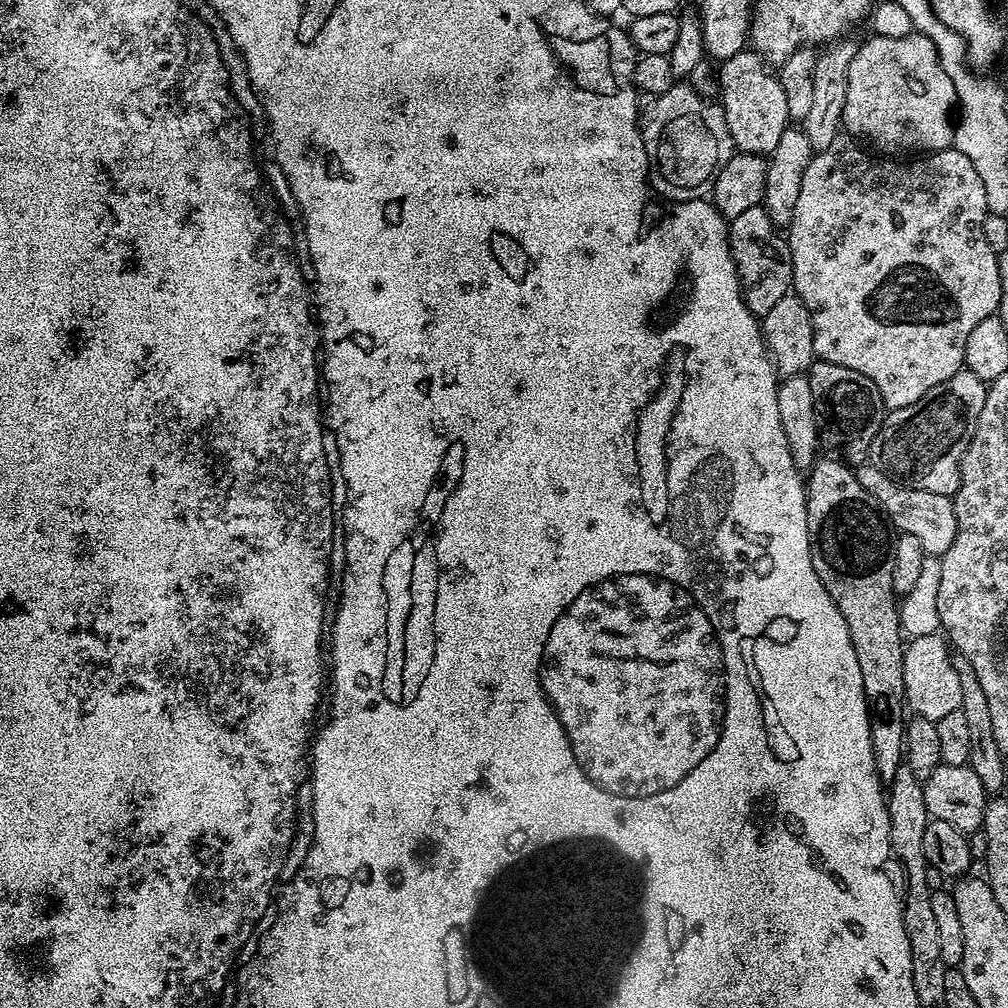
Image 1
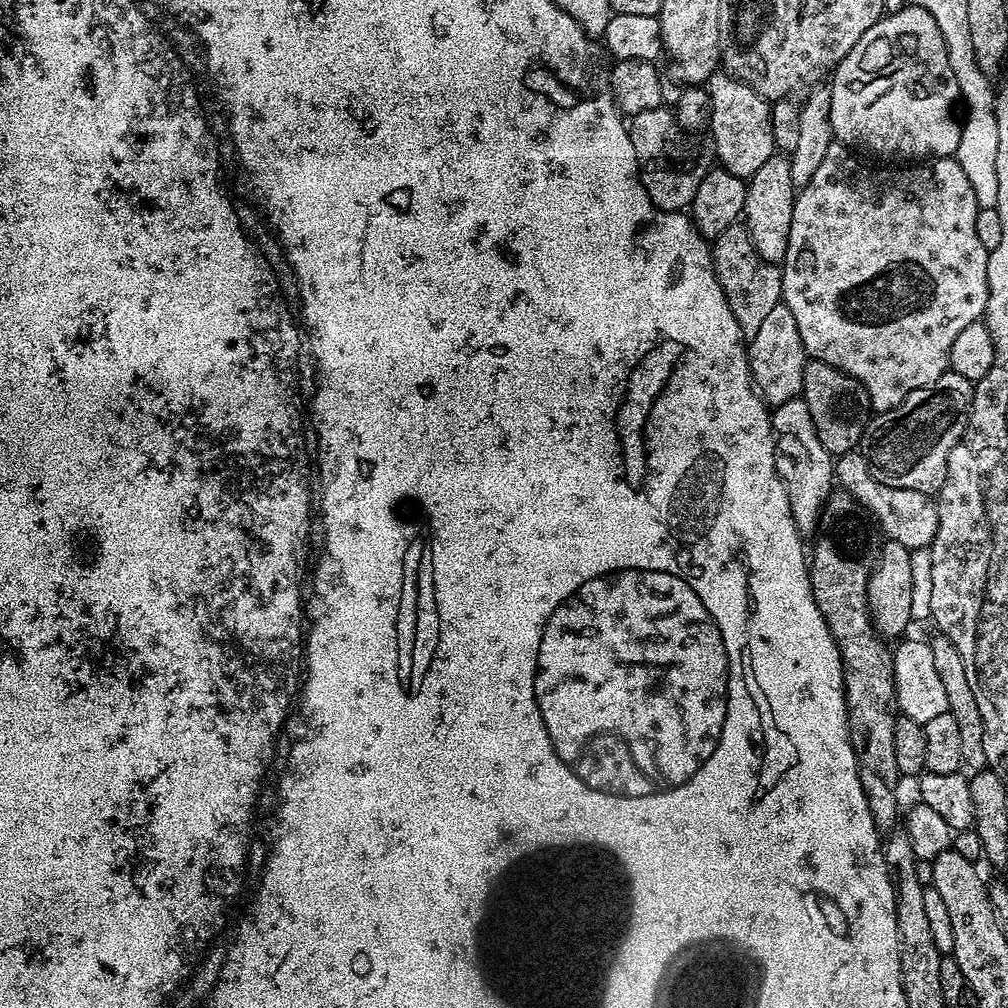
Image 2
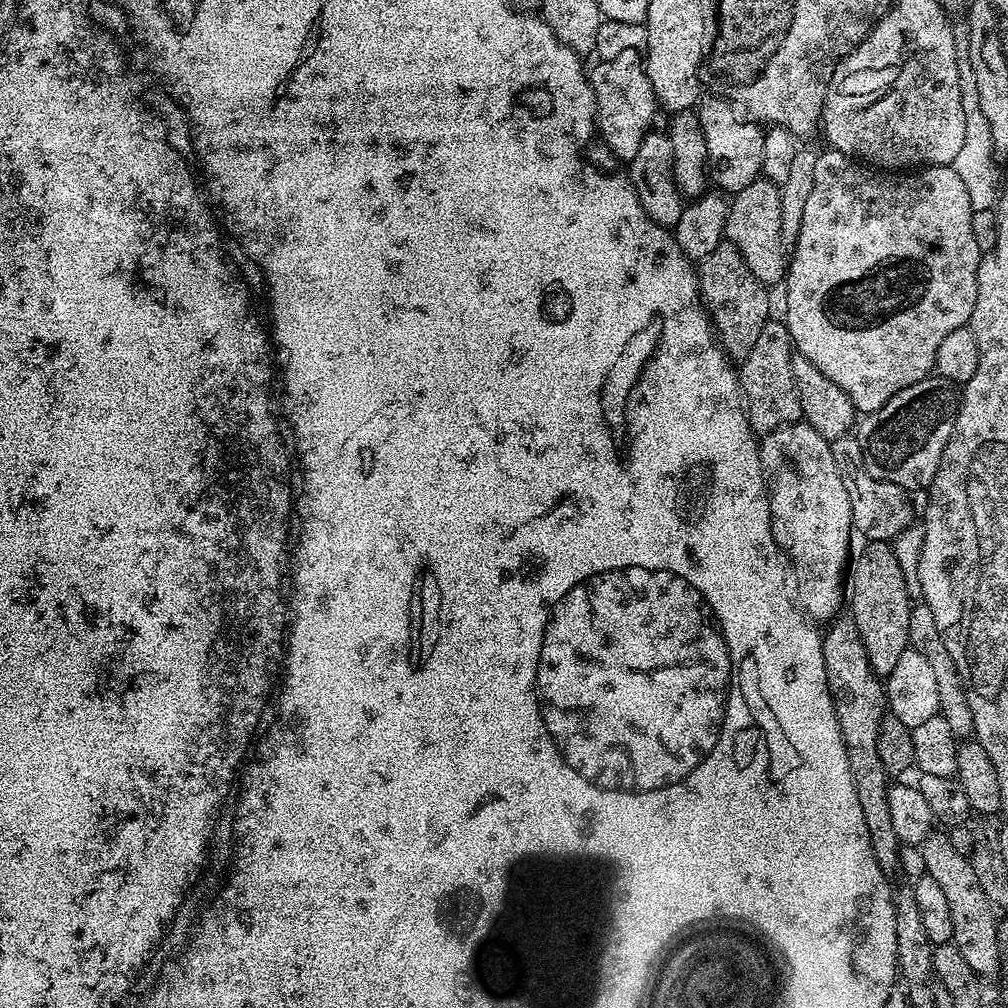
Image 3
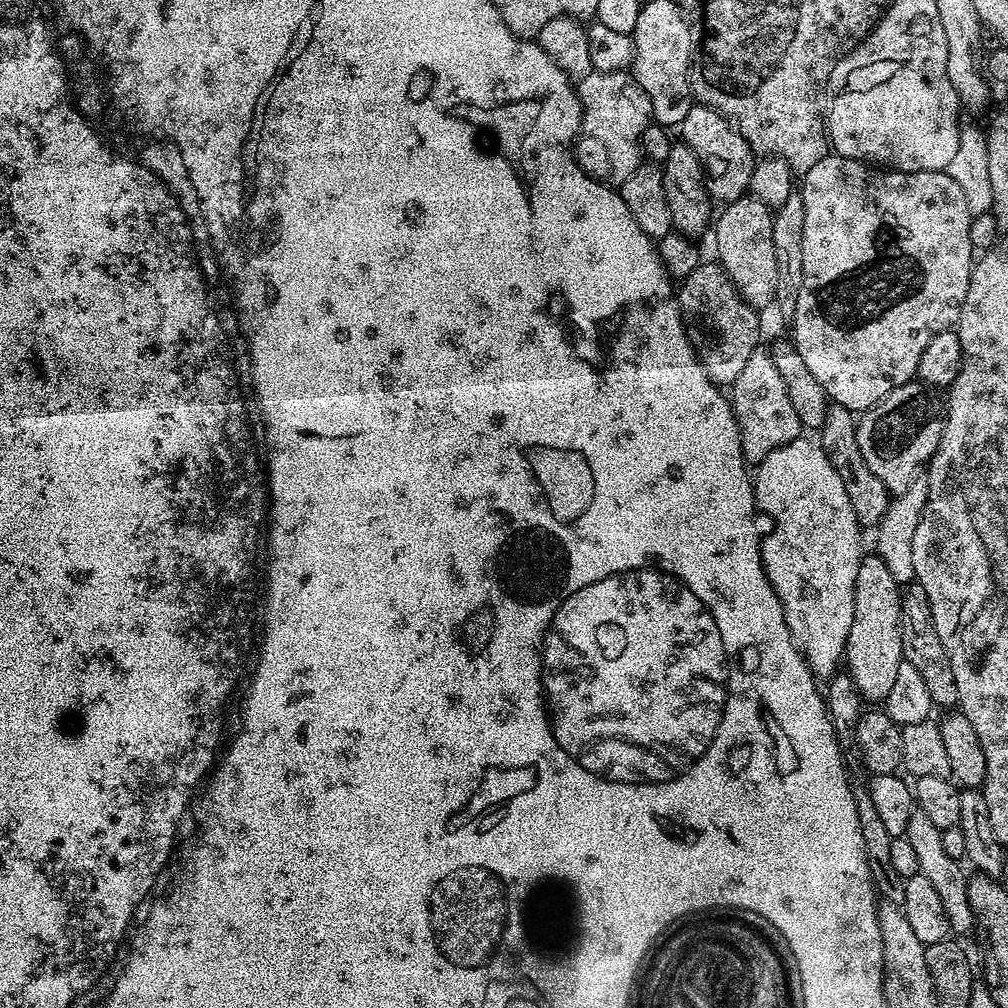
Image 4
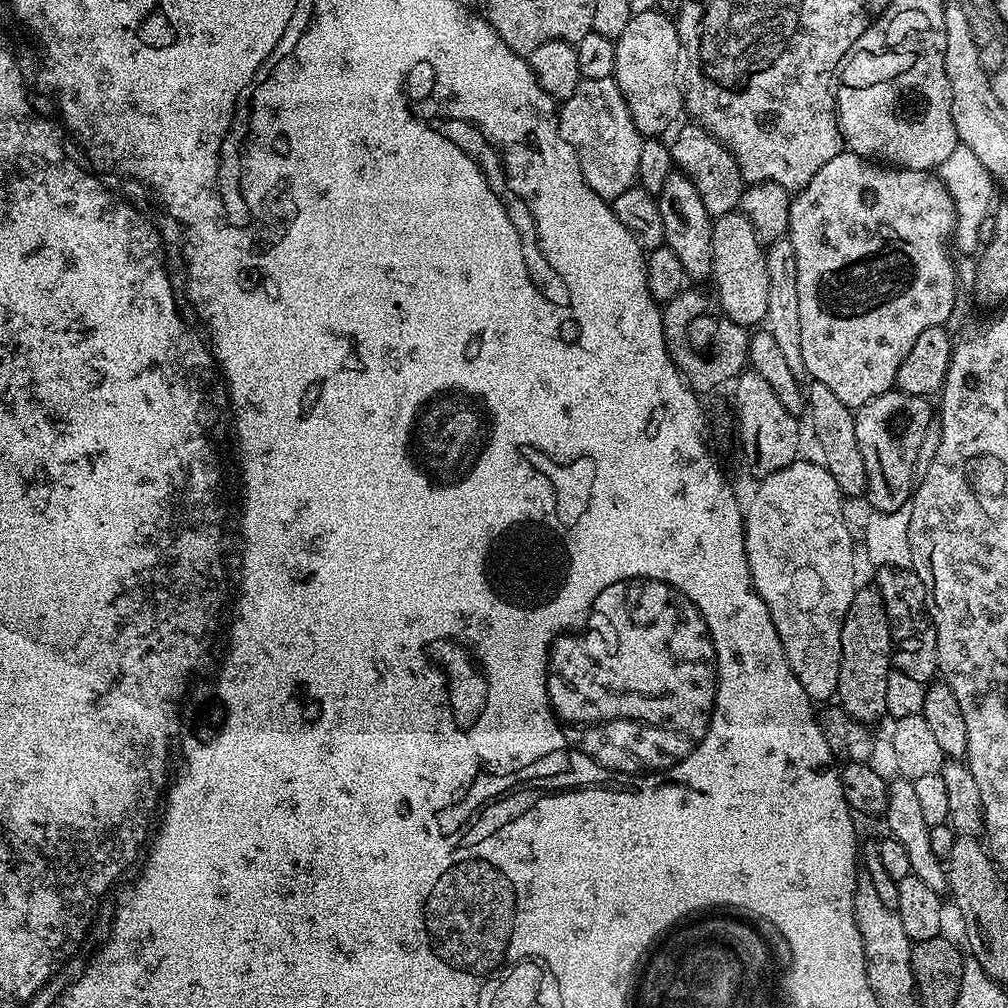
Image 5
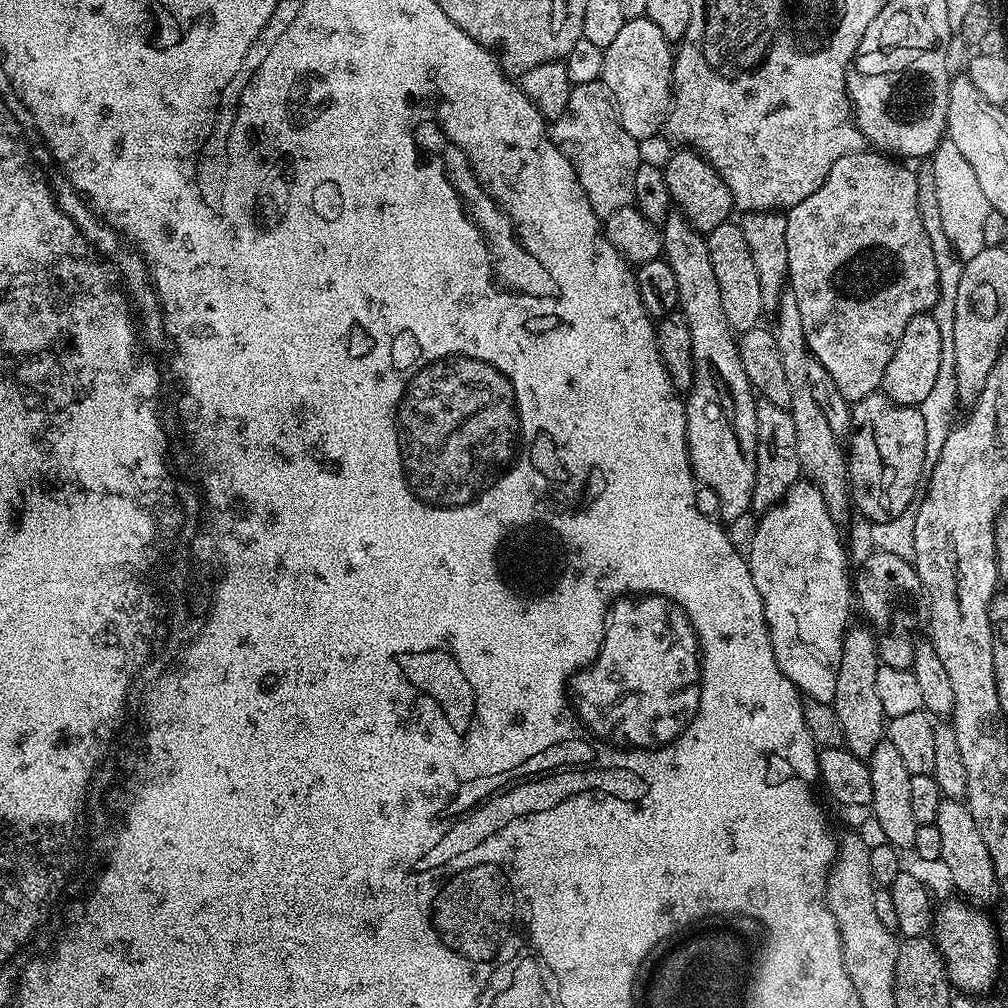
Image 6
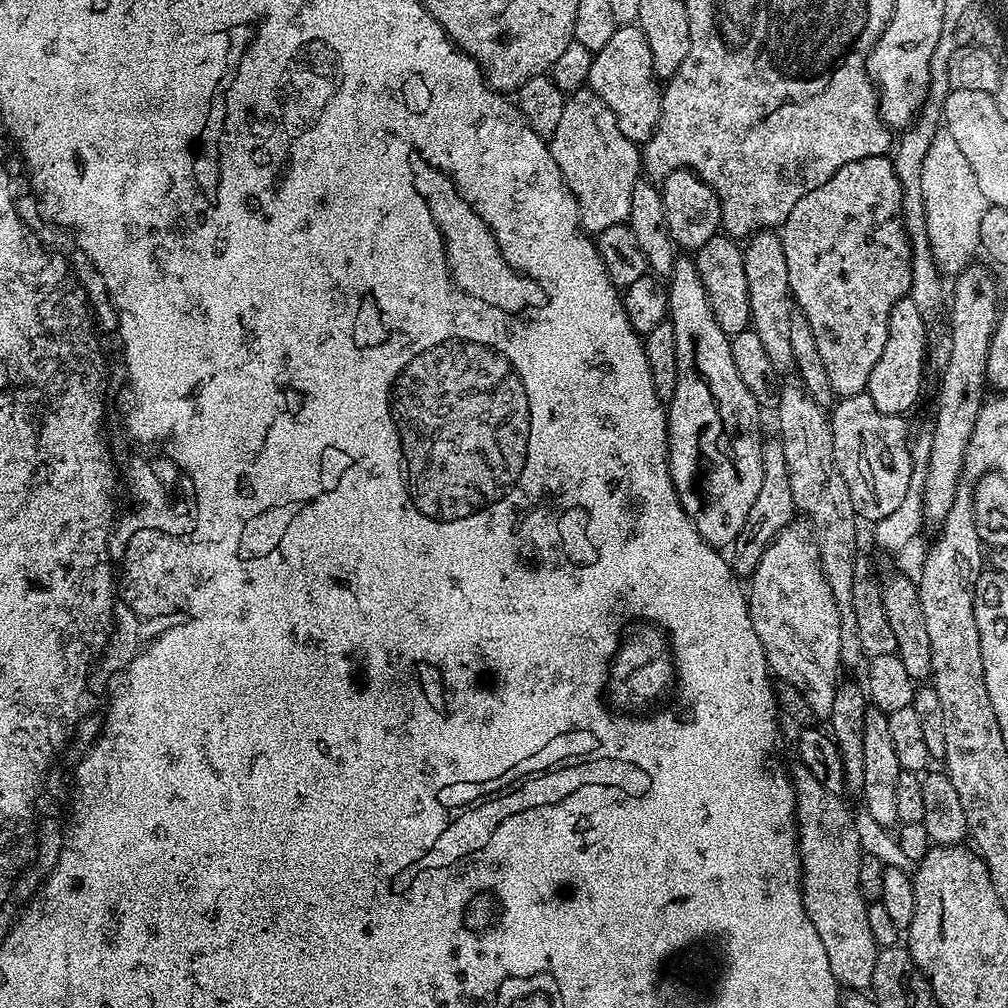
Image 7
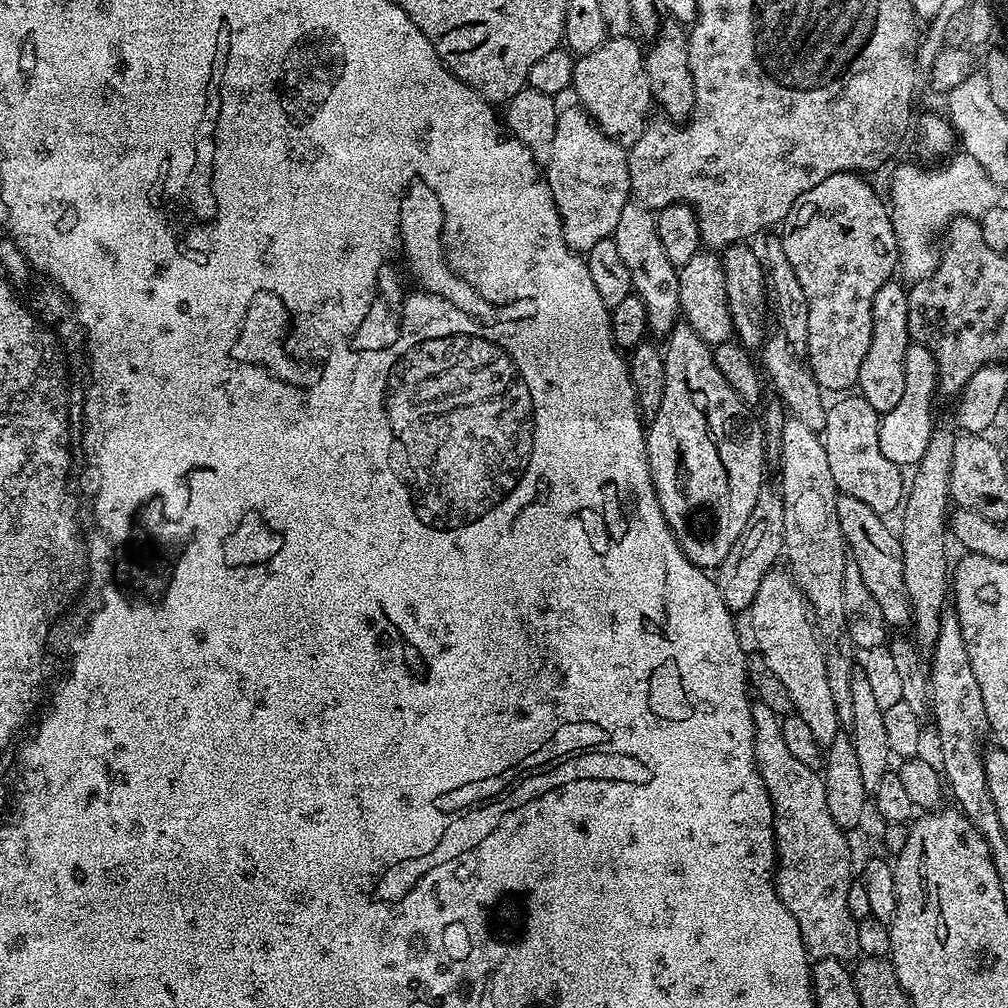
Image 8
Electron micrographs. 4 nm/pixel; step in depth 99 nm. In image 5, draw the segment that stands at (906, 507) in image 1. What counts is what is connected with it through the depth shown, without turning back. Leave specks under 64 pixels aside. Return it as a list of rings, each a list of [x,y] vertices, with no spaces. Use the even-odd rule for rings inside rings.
[[[812,382],[806,388],[806,408],[812,412],[812,432],[816,435],[816,444],[820,447],[824,467],[834,474],[841,493],[845,497],[863,497],[868,491],[866,466],[862,462],[862,450],[858,446],[856,418],[853,409],[848,408],[827,386]],[[810,385],[810,386],[809,386]]]

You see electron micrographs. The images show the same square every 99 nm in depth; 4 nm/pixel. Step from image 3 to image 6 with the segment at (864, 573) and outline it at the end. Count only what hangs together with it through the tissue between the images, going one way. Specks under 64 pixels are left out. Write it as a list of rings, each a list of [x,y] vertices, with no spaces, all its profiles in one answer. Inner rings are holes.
[[[852,626],[844,633],[842,662],[838,666],[838,686],[834,686],[831,703],[843,736],[843,747],[861,758],[871,756],[886,736],[886,717],[878,698],[878,690],[874,690],[874,681],[882,666],[880,655],[876,649],[875,635],[867,627],[864,628]]]

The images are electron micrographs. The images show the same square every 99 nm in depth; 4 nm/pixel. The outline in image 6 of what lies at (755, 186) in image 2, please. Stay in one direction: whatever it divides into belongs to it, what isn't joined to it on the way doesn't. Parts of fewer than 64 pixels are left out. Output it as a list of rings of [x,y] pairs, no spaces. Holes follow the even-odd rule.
[[[729,222],[718,226],[712,232],[707,233],[708,249],[710,250],[710,262],[714,262],[714,278],[718,278],[718,290],[722,294],[722,314],[726,314],[726,322],[732,327],[733,333],[739,334],[757,327],[761,323],[760,315],[766,312],[764,303],[762,302],[762,290],[758,287],[758,272],[754,270],[754,258],[750,258],[750,246],[746,246],[746,234],[742,234],[739,223]]]

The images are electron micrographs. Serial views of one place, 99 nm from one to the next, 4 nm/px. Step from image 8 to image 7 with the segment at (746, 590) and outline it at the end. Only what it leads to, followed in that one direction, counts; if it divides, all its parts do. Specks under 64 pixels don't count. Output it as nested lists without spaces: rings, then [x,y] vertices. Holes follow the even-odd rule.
[[[765,439],[760,449],[762,454],[762,487],[758,490],[758,498],[754,498],[754,506],[750,506],[750,518],[736,538],[730,563],[737,576],[751,577],[758,566],[762,554],[784,528],[793,523],[797,515],[794,494],[790,494],[790,470],[786,470],[786,454],[782,452],[779,439]]]

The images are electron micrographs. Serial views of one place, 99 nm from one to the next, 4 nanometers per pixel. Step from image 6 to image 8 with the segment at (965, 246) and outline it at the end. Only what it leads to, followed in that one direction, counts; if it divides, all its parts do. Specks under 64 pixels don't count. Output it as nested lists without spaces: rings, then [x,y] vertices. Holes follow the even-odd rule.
[[[959,154],[941,168],[919,168],[916,164],[900,164],[892,172],[892,224],[899,233],[903,249],[903,272],[907,277],[921,277],[932,269],[935,257],[926,239],[933,228],[939,228],[952,212],[970,212],[976,218],[998,202],[998,186],[978,166],[973,156]]]

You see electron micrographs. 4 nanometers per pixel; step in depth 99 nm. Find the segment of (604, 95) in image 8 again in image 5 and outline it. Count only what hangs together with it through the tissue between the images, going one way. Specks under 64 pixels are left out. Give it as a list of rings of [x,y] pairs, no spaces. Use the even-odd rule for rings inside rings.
[[[653,10],[651,12],[637,12],[632,15],[630,18],[630,22],[626,26],[626,30],[622,30],[622,34],[615,41],[616,53],[614,54],[614,66],[612,76],[618,82],[618,86],[622,90],[622,94],[626,98],[626,102],[628,103],[628,109],[630,110],[630,114],[632,115],[632,121],[634,122],[634,126],[640,131],[641,137],[644,138],[660,138],[665,134],[664,131],[667,130],[668,127],[671,126],[672,123],[675,122],[676,119],[679,118],[680,112],[685,111],[684,107],[684,89],[682,87],[682,49],[680,46],[680,34],[678,31],[678,24],[675,19],[669,13],[662,12],[659,10]]]

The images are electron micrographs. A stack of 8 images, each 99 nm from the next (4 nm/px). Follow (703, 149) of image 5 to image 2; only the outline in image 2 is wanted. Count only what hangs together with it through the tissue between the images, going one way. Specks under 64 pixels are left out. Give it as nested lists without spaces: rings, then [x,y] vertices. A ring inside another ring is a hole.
[[[718,70],[706,85],[710,94],[710,132],[712,128],[712,140],[716,143],[716,156],[719,167],[730,170],[738,178],[747,181],[748,177],[766,162],[777,151],[776,143],[772,137],[770,126],[770,114],[772,109],[769,101],[759,96],[749,86],[737,80],[735,76]]]

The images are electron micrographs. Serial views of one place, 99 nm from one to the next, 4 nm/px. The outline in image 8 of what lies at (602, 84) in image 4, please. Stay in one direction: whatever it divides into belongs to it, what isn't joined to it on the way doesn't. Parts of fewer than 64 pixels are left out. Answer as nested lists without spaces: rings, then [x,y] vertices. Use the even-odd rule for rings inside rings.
[[[579,106],[559,113],[546,179],[562,222],[562,234],[573,252],[586,254],[594,242],[607,240],[618,226],[622,206],[630,202],[628,153],[601,130]]]

